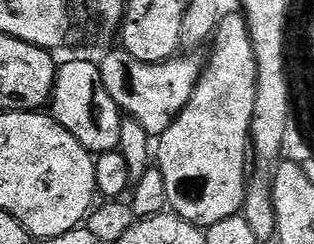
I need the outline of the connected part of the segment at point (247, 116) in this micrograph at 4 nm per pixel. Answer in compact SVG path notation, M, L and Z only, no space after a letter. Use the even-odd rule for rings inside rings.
M223 16L218 22L218 31L212 38L213 45L210 62L205 62L192 99L188 99L184 111L180 111L180 115L170 124L168 131L164 131L156 141L156 168L164 177L169 212L199 227L209 227L212 223L220 223L220 219L237 217L241 214L248 188L246 165L248 169L250 124L252 111L256 107L258 87L258 64L245 17Z

